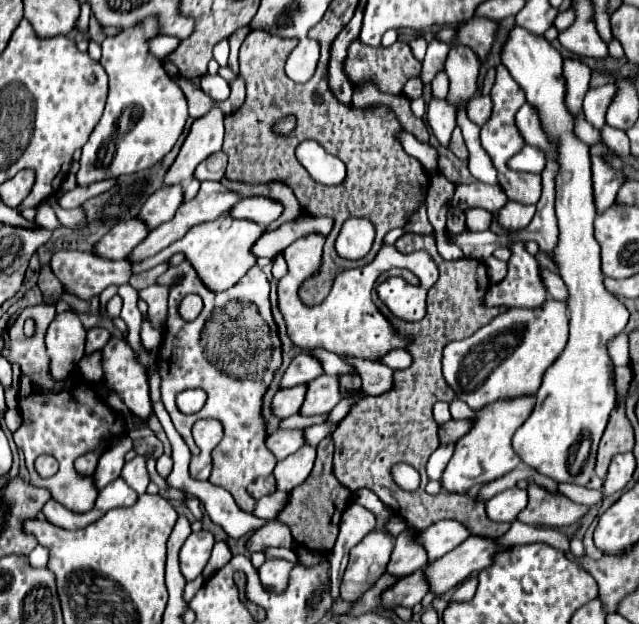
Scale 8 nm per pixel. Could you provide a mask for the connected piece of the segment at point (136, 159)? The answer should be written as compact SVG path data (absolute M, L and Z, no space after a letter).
M149 17L141 25L107 37L101 43L101 65L109 75L109 97L101 121L83 147L77 185L91 185L93 181L149 169L173 149L183 133L189 117L187 97L165 73L163 61L147 51L145 41L155 35L157 23Z

